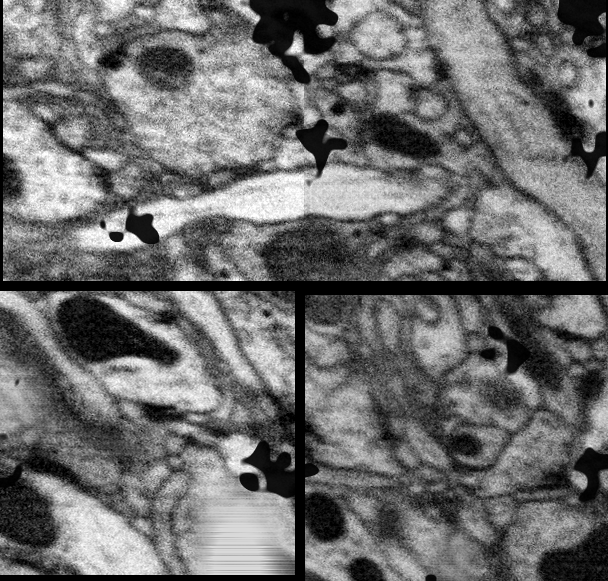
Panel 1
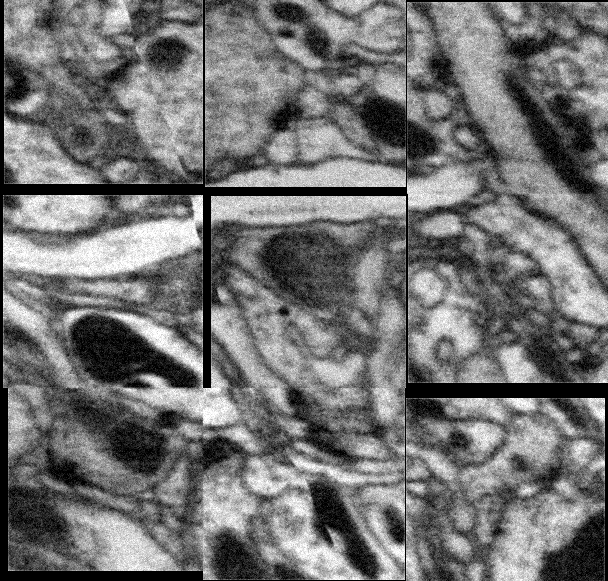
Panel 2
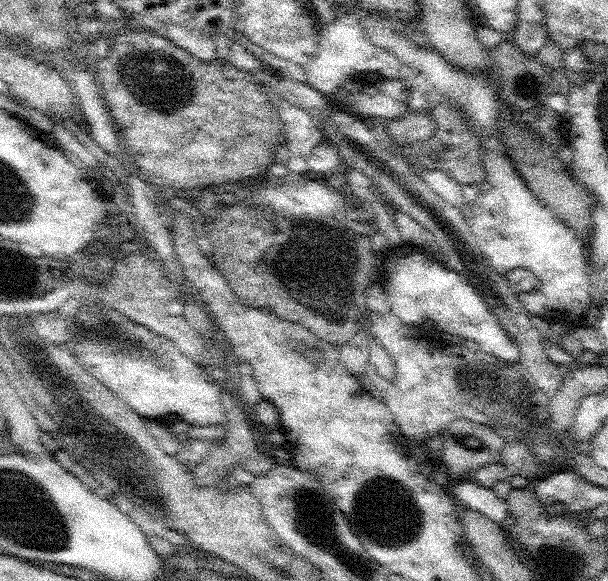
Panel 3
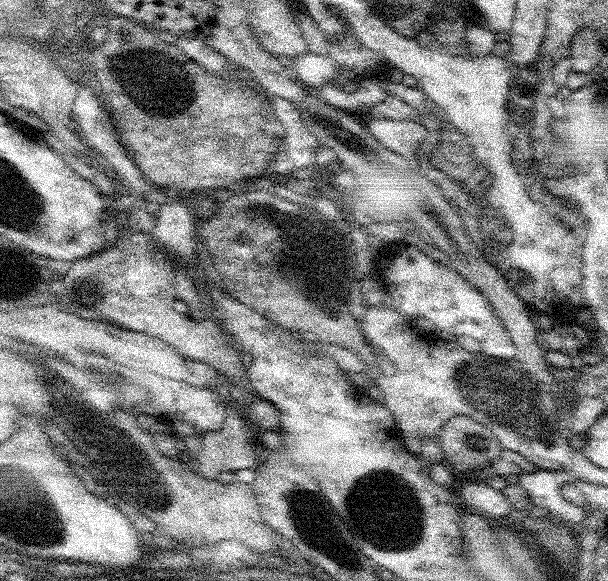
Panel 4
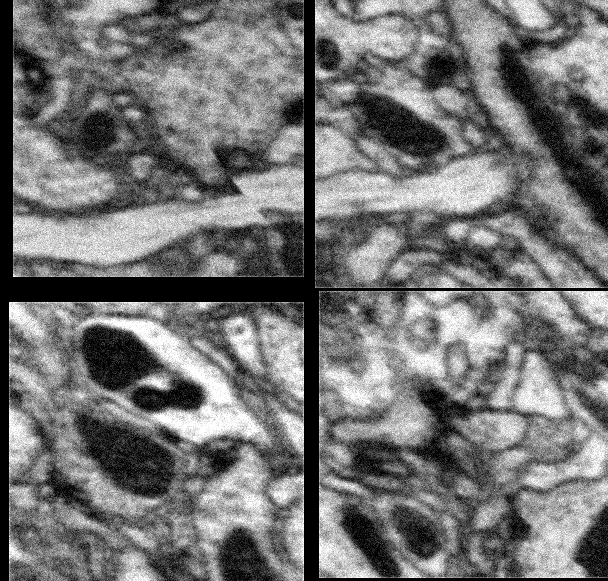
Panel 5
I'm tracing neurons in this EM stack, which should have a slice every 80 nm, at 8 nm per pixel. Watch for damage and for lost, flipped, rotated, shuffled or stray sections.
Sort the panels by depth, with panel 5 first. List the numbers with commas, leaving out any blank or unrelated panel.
5, 2, 1, 3, 4

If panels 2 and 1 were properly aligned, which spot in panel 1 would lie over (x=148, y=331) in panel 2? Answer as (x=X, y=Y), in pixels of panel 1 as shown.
(x=132, y=314)

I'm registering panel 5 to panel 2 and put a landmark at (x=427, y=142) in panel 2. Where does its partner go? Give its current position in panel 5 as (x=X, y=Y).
(x=433, y=140)

